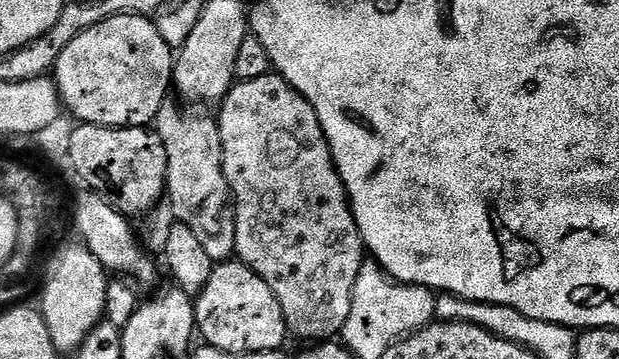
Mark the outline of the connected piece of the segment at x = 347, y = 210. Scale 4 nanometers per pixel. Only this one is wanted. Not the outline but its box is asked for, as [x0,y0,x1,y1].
[218,74,366,342]

